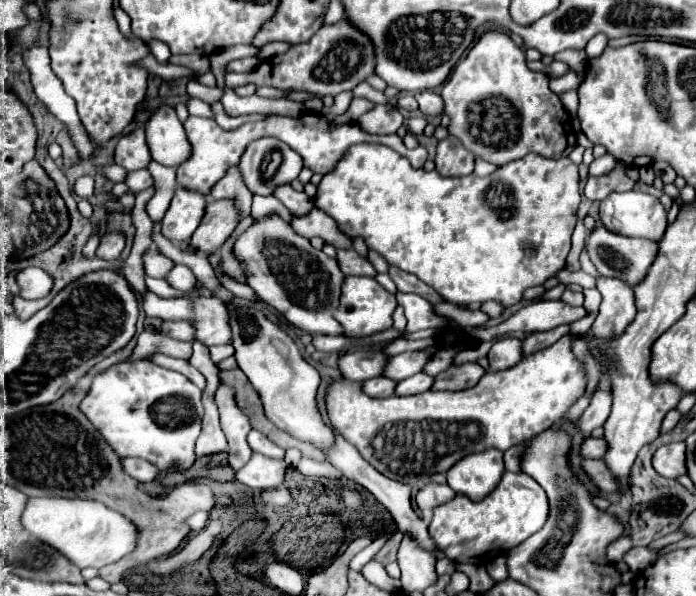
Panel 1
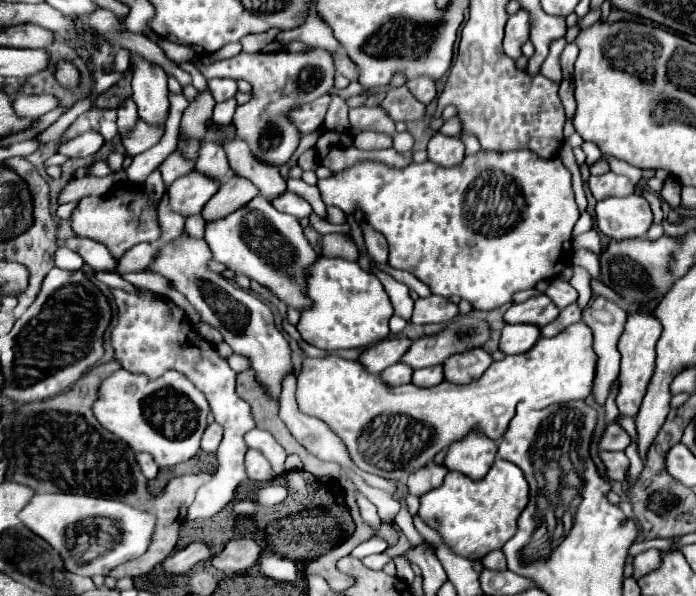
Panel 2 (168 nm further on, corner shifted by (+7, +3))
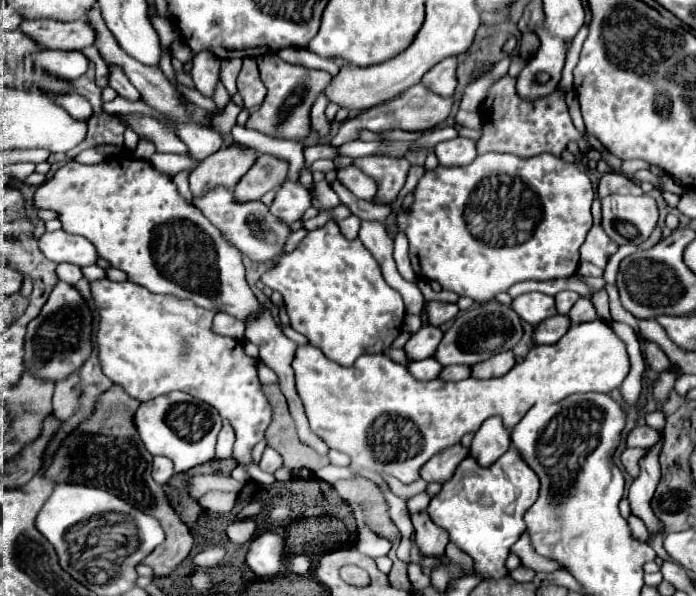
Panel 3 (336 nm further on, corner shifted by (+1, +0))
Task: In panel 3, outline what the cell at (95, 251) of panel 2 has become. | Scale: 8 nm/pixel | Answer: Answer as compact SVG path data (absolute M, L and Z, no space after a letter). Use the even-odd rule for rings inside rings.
M61 229L43 233L39 237L39 249L49 261L55 263L73 263L77 267L85 267L97 261L97 251L89 239L65 233Z

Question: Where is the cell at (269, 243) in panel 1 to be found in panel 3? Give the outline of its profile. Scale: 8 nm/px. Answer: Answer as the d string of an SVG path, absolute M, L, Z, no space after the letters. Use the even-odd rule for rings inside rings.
M213 187L211 191L207 191L207 195L203 197L193 197L193 205L199 207L203 211L203 215L215 225L219 227L225 237L241 249L243 255L251 257L253 261L267 261L267 259L275 259L283 253L283 245L285 239L289 237L289 227L279 221L277 217L273 217L269 213L269 207L265 207L261 201L245 201L239 203L235 201L235 197L231 195L231 189L223 189L223 187Z

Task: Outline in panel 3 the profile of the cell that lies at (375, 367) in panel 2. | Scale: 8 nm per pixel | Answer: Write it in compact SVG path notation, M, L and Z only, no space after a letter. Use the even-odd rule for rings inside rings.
M421 327L417 333L413 333L413 337L407 341L405 351L407 355L415 361L415 359L427 359L431 355L435 355L435 347L441 343L443 331L441 327Z

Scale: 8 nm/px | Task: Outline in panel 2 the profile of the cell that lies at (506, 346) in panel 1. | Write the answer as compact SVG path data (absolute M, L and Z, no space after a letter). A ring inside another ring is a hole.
M531 324L505 326L499 338L499 350L503 354L521 354L527 352L539 338L539 328Z

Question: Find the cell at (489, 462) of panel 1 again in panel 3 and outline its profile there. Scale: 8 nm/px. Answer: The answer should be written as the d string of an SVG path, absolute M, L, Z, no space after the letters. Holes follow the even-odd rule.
M491 417L475 433L469 455L475 457L479 465L487 467L495 463L509 447L511 447L511 431L503 427L503 421L499 417Z

